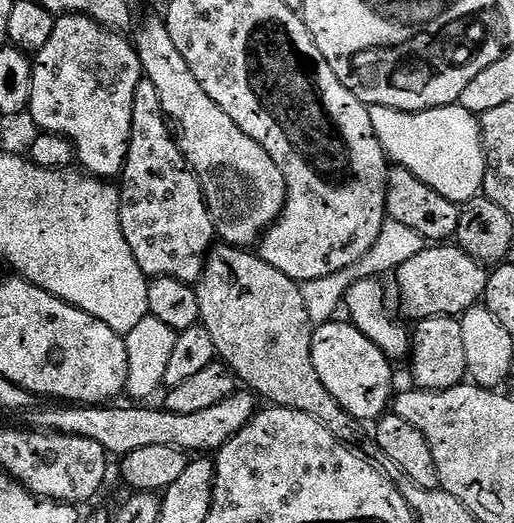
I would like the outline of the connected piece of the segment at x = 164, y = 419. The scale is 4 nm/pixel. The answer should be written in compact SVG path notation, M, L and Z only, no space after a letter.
M235 391L232 395L228 395L228 399L224 399L221 403L216 403L216 407L208 407L205 411L195 411L192 415L176 415L175 413L170 413L165 407L158 407L158 409L146 409L150 407L143 407L138 403L126 403L123 409L110 409L109 404L104 405L74 405L73 407L54 407L58 409L41 409L41 407L35 408L33 412L29 414L30 421L29 424L33 426L35 430L41 431L43 433L63 433L64 435L78 435L84 439L92 439L95 443L100 443L100 447L106 449L107 454L116 455L115 458L121 459L127 457L132 451L137 451L140 447L176 447L181 449L183 453L187 455L210 455L215 451L222 448L224 443L228 443L231 437L234 437L247 423L250 422L251 417L254 416L256 412L256 406L254 406L254 401L256 402L256 397L253 392L250 391Z

